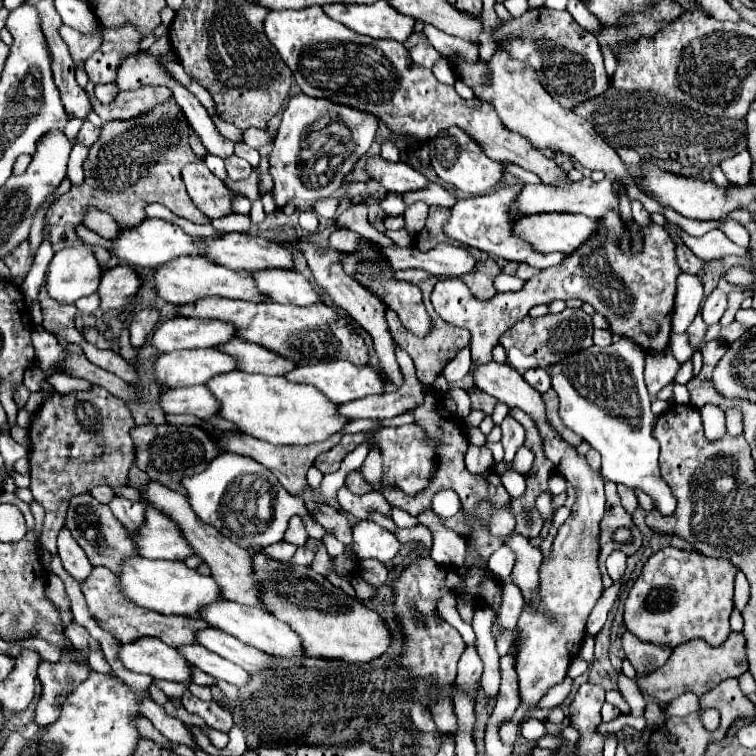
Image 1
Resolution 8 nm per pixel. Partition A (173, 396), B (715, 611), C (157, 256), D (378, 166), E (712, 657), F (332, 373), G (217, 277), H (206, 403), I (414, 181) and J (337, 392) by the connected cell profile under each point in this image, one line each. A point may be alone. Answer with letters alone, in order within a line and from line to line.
A H
B
C
D I
E
F J
G

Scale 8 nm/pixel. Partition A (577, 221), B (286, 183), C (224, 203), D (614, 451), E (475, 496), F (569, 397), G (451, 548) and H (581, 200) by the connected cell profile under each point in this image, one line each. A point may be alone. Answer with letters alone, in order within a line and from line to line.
A
B
C
D F
E
G
H

